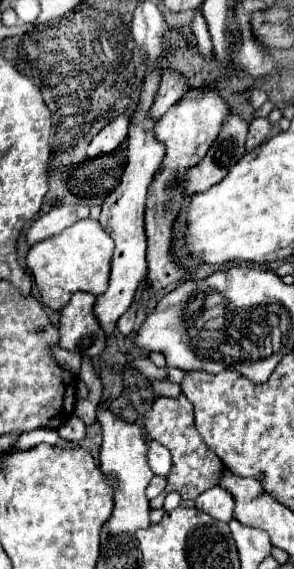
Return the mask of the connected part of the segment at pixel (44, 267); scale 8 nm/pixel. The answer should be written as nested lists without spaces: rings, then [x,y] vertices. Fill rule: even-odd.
[[[81,219],[75,225],[61,231],[59,235],[31,245],[25,261],[29,271],[33,273],[33,281],[41,293],[43,303],[51,309],[61,311],[69,303],[71,295],[77,291],[101,295],[107,289],[113,249],[115,249],[115,243],[103,231],[99,221]]]

